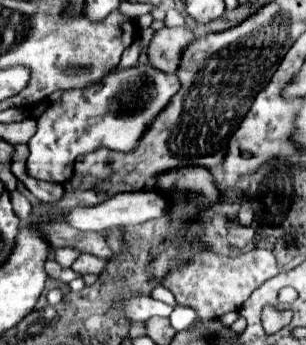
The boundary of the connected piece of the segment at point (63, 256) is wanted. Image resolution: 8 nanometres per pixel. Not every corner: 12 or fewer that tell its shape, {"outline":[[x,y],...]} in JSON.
{"outline":[[56,249],[56,261],[62,267],[70,267],[78,251]]}

